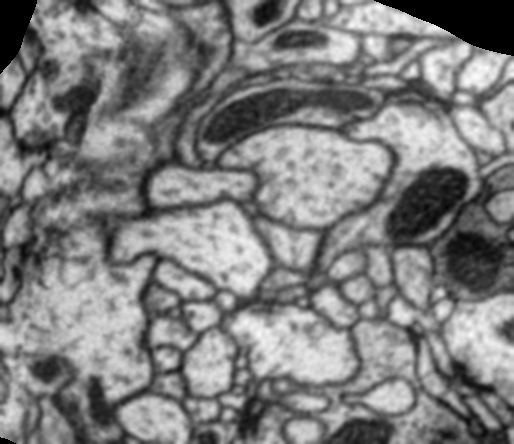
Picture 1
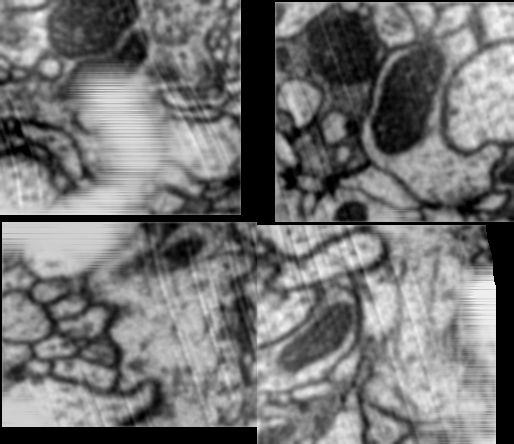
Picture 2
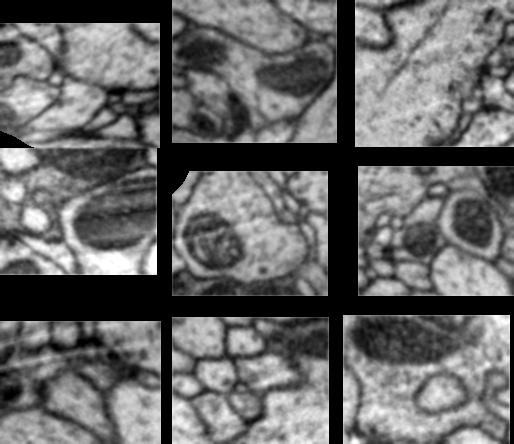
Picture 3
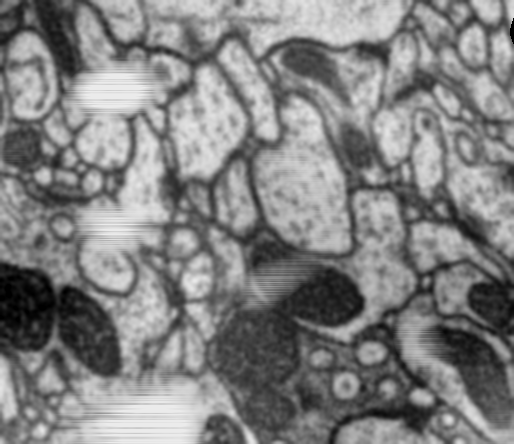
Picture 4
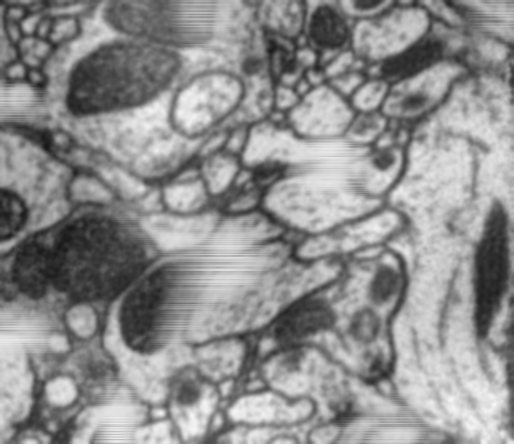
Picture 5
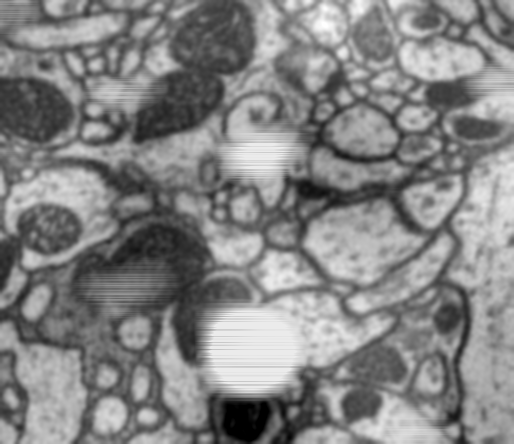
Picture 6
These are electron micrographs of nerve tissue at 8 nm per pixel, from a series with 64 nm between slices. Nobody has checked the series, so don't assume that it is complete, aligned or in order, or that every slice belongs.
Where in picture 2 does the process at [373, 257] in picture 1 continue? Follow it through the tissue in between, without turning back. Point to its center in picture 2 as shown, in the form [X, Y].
[425, 12]

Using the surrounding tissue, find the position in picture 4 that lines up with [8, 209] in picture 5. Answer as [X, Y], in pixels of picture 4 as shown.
[213, 442]

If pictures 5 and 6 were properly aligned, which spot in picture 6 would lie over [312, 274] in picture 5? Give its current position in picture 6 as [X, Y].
[373, 329]

